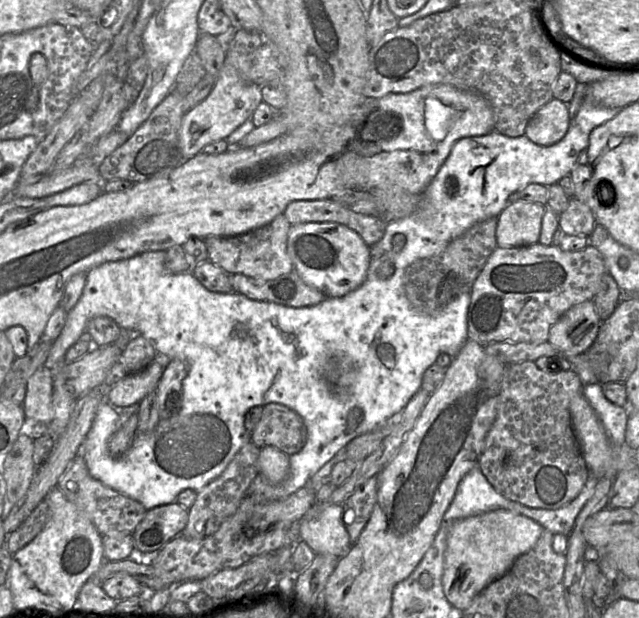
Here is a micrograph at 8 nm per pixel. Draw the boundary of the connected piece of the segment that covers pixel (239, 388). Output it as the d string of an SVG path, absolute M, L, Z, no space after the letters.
M578 83L574 96L569 107L569 128L566 135L557 143L551 146L540 146L533 143L526 135L519 137L508 137L497 131L486 135L464 137L459 139L452 147L452 150L438 173L421 194L416 210L401 219L388 222L383 237L370 247L370 264L365 281L354 291L343 297L327 298L322 302L306 307L290 307L267 301L257 301L245 295L232 293L216 293L207 290L192 274L191 271L183 273L172 273L165 267L166 251L148 251L136 256L105 262L93 267L86 273L86 283L83 293L75 306L67 313L66 321L60 335L52 342L49 355L44 363L48 369L53 368L56 363L64 358L67 349L75 344L81 334L86 331L88 321L96 316L107 316L112 318L123 331L131 334L139 334L148 339L158 355L163 358L180 359L188 366L188 374L182 382L183 398L182 406L178 414L168 419L160 419L156 428L149 433L138 433L130 448L120 457L112 457L106 446L106 452L93 452L93 446L83 444L79 447L79 455L83 456L90 475L104 485L116 490L119 493L130 497L141 503L146 510L154 507L176 502L177 496L185 489L192 489L196 492L202 490L210 482L218 478L238 451L251 441L250 433L244 426L244 419L247 411L255 406L265 406L269 403L282 404L295 412L303 419L307 428L307 441L305 446L296 454L289 455L290 471L286 480L274 484L285 486L287 495L297 492L303 488L316 472L325 465L334 455L344 448L352 439L357 436L369 433L381 427L390 417L399 413L408 404L412 397L421 388L423 374L426 369L432 366L441 353L447 353L453 358L458 354L468 336L468 308L471 302L471 292L464 293L449 303L438 313L428 313L416 310L408 300L404 288L404 270L407 266L417 260L429 258L440 254L458 236L472 227L477 222L490 217L498 217L508 204L509 196L518 190L522 190L532 183L550 186L570 176L571 171L577 164L578 156L589 144L589 135L593 129L615 117L622 108L606 108L598 105L592 98L587 96L588 84Z

